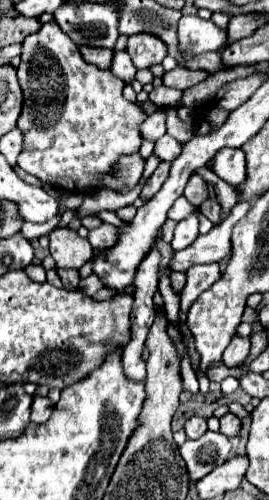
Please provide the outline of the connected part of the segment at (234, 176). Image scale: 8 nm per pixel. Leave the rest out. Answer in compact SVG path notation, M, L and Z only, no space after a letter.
M223 148L213 158L213 168L211 170L231 186L243 184L247 180L243 150L241 148Z

